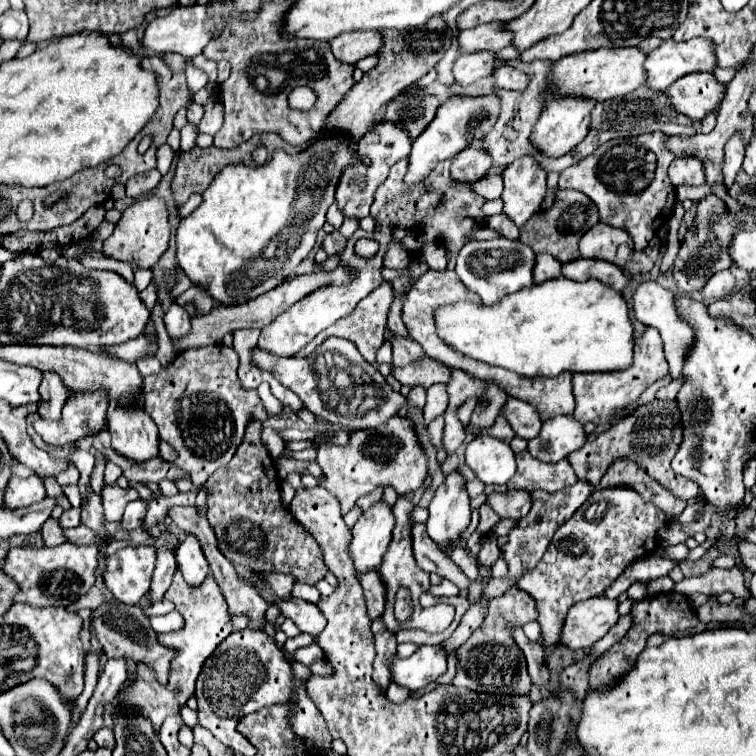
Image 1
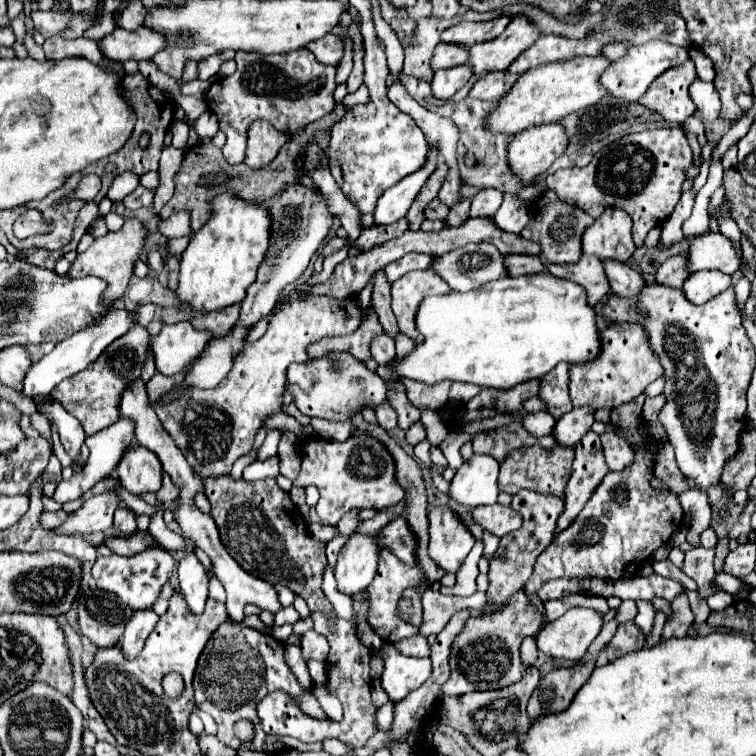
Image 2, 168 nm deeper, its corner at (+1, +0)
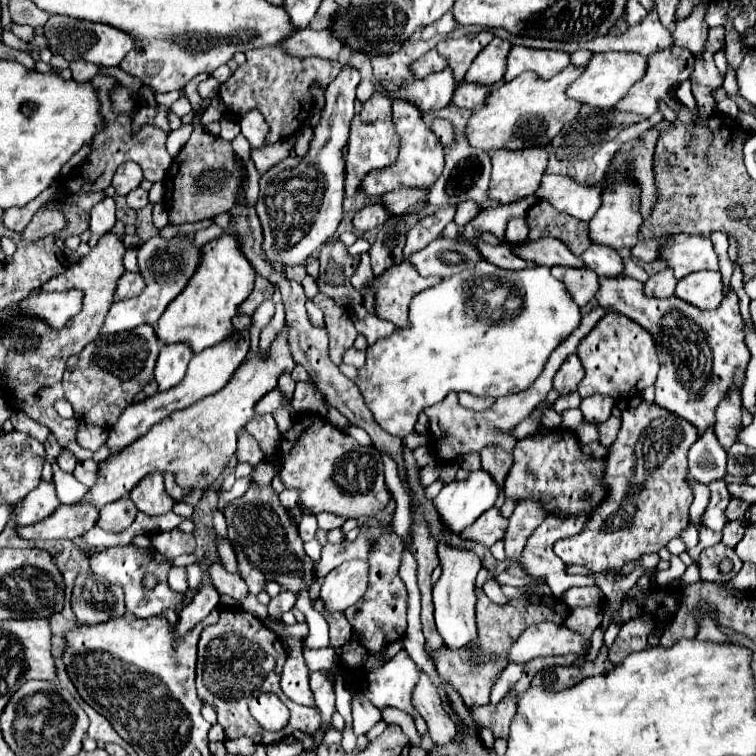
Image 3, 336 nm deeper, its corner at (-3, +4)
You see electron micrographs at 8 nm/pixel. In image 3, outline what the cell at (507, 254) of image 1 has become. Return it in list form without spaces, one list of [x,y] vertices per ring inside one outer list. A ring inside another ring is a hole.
[[[437,238],[421,252],[415,252],[409,262],[417,266],[421,276],[439,276],[445,280],[479,264],[481,260],[483,256],[473,244]]]

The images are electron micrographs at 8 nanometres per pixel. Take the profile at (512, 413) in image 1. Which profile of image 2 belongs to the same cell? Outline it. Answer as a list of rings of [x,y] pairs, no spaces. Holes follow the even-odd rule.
[[[537,412],[537,414],[527,414],[525,420],[523,420],[523,426],[535,434],[535,436],[545,436],[545,434],[551,434],[553,428],[555,428],[557,420],[553,418],[553,414],[547,414],[547,412]]]

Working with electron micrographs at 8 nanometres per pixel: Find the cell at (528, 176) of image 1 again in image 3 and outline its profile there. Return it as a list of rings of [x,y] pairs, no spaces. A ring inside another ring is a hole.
[[[511,218],[511,224],[507,224],[505,238],[513,244],[519,244],[527,240],[527,232],[529,232],[529,226],[525,218]]]

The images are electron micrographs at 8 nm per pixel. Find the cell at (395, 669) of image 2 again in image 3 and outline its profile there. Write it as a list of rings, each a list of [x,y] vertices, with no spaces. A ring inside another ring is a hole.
[[[401,650],[385,666],[367,674],[363,692],[377,708],[395,706],[413,716],[418,733],[423,735],[428,731],[426,722],[417,711],[414,711],[411,701],[417,682],[419,668],[407,656],[407,652]]]

